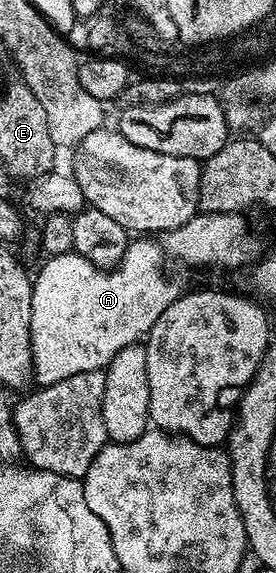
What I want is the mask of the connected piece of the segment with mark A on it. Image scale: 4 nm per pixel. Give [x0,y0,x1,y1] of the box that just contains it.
[31,238,183,386]

